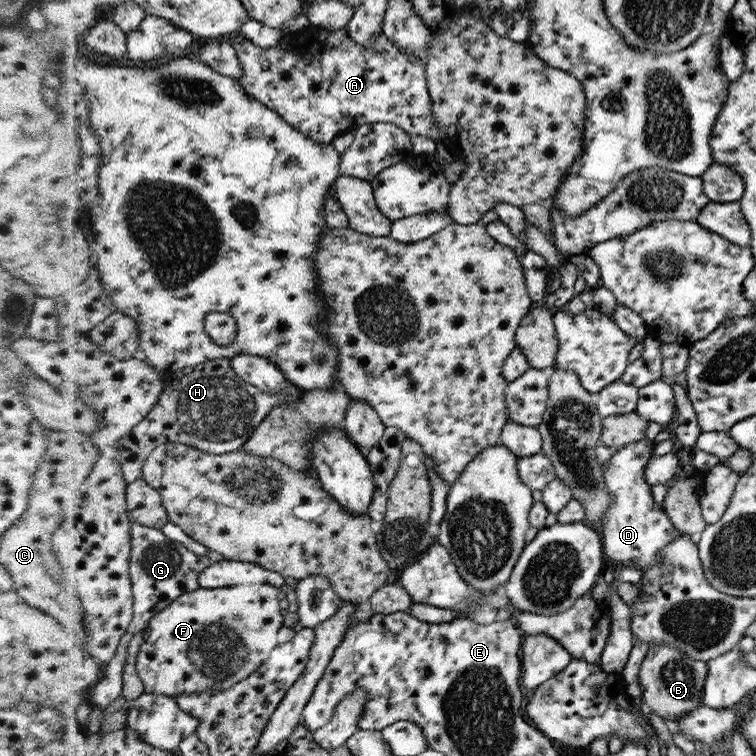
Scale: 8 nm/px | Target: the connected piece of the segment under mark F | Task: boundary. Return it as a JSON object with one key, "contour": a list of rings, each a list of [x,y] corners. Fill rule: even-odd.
{"contour":[[[270,584],[200,588],[157,614],[145,632],[138,672],[146,693],[178,697],[189,692],[230,688],[266,665],[281,645],[285,589]]]}

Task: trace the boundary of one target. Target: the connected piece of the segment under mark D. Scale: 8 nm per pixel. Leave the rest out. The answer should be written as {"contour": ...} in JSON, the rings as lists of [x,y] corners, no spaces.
{"contour":[[[646,439],[617,449],[603,466],[605,483],[613,498],[605,518],[600,522],[606,557],[621,565],[634,565],[642,572],[656,563],[660,548],[686,538],[686,534],[673,526],[673,520],[669,520],[666,511],[654,503],[651,486],[645,481],[644,471],[651,459],[652,444],[655,445]]]}

